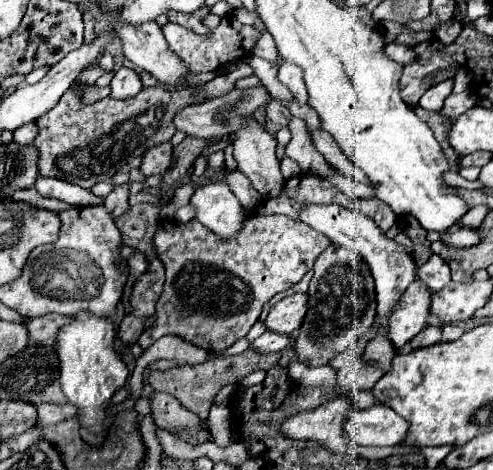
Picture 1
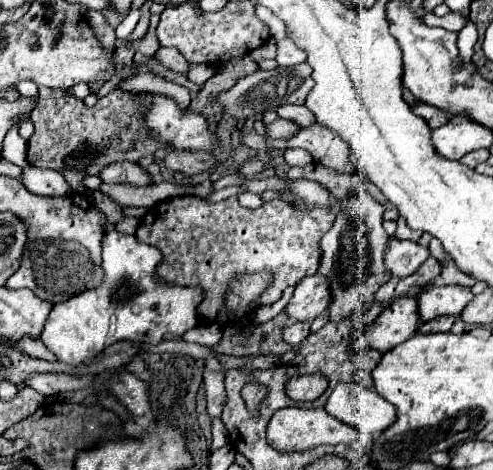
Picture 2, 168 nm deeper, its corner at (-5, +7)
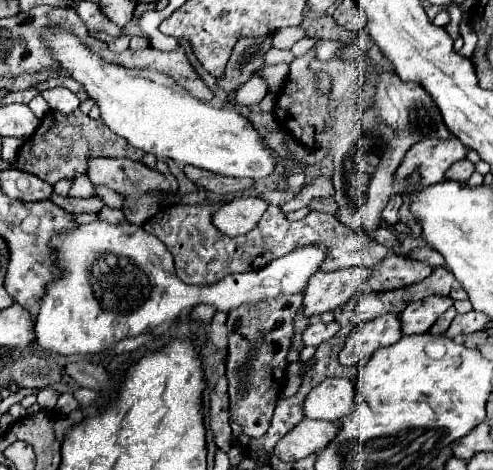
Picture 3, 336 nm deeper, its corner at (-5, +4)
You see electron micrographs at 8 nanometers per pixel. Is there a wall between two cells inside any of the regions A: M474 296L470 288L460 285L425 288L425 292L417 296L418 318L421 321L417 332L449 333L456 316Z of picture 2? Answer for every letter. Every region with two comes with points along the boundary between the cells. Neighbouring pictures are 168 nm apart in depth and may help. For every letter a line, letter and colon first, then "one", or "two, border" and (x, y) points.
A: two, border (455, 316), (453, 314), (441, 314), (421, 322)

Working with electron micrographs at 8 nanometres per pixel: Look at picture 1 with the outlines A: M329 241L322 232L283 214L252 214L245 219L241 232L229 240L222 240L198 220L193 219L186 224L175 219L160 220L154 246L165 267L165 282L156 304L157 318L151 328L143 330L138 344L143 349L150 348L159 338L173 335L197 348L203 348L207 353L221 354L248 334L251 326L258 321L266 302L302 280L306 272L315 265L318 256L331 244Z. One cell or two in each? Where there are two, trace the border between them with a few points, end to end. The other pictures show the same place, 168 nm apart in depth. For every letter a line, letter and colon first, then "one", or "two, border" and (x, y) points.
A: one

